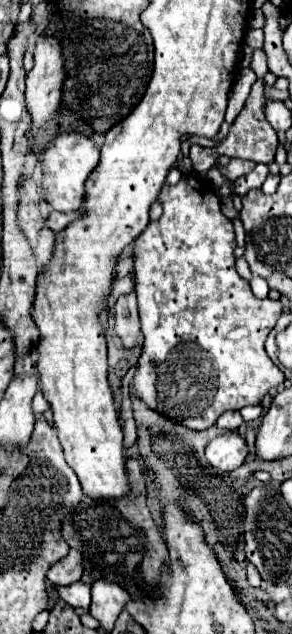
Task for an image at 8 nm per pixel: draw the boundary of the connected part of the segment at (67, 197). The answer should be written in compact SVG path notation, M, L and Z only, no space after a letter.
M62 132L60 136L54 138L54 142L48 144L44 158L42 158L42 170L44 170L44 180L42 180L42 190L44 190L44 200L50 202L50 206L58 212L72 212L78 210L84 202L84 184L92 170L96 168L100 160L100 152L96 144L80 134L66 134Z

